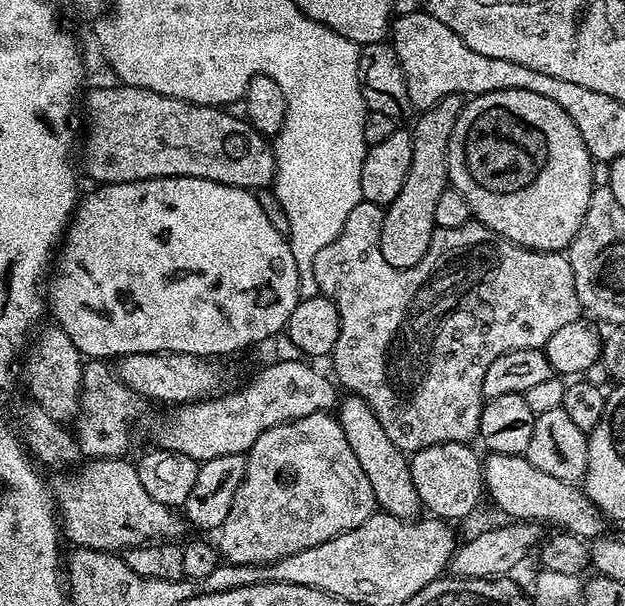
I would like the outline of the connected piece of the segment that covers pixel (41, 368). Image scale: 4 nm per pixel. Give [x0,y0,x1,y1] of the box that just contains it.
[27,326,83,426]

